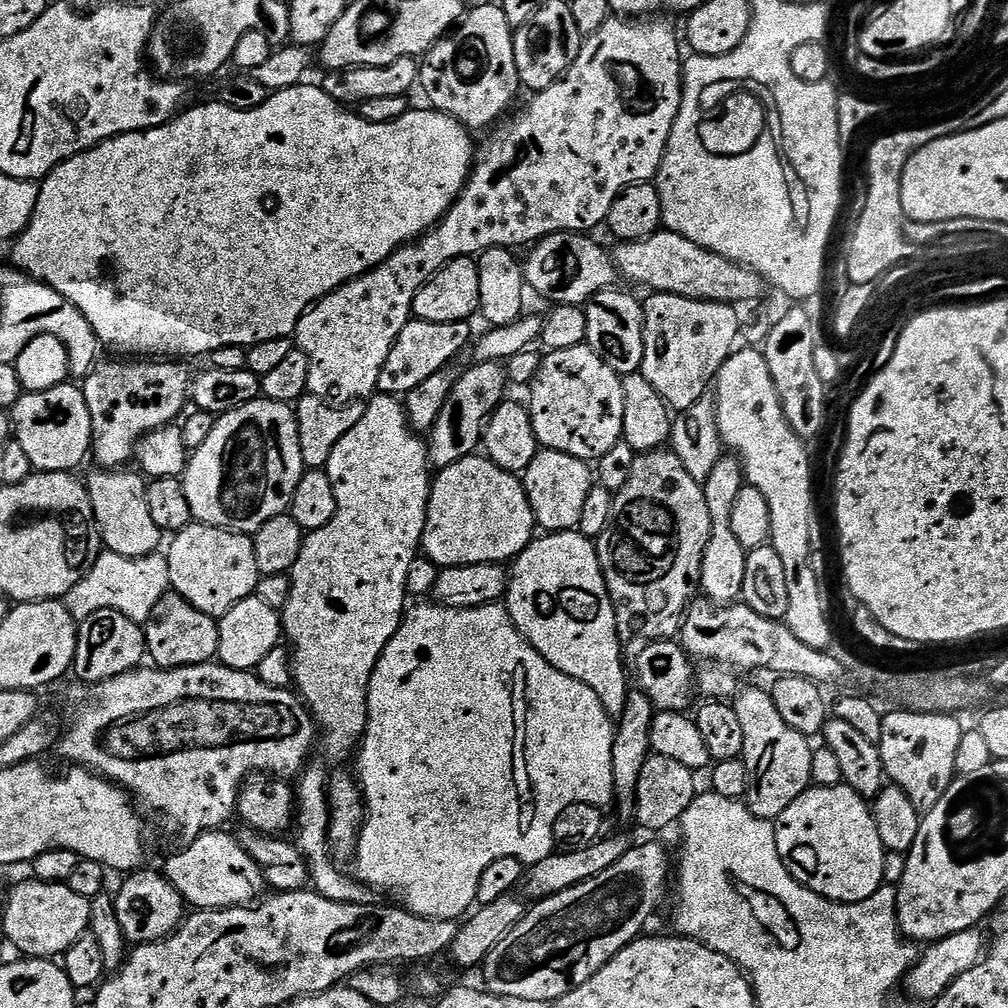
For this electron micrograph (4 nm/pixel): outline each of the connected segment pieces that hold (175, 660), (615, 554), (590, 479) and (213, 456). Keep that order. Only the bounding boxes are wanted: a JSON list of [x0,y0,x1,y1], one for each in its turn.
[[143,594,220,668],[594,450,711,642],[522,450,594,533],[182,398,305,534]]

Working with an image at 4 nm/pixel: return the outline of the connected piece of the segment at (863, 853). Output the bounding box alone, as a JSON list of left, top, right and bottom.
[775,783,884,904]

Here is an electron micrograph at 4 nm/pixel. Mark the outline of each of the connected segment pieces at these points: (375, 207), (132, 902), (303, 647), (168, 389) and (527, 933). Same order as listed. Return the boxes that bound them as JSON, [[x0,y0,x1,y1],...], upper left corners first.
[[11,82,477,358],[114,871,186,945],[282,394,434,760],[82,362,193,470],[482,843,667,1004]]

